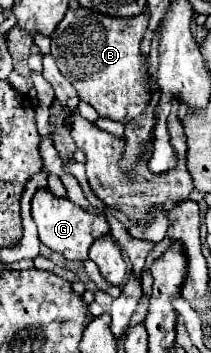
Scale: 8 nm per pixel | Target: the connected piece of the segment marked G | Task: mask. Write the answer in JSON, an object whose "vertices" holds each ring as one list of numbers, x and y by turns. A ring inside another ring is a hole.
{"vertices":[[40,190,32,198,32,218,38,226,38,236,44,246,52,252,62,254,66,260,80,260,88,258,90,246,100,240,102,236,110,234,110,226,104,216,92,216,68,198,54,198,48,190]]}

